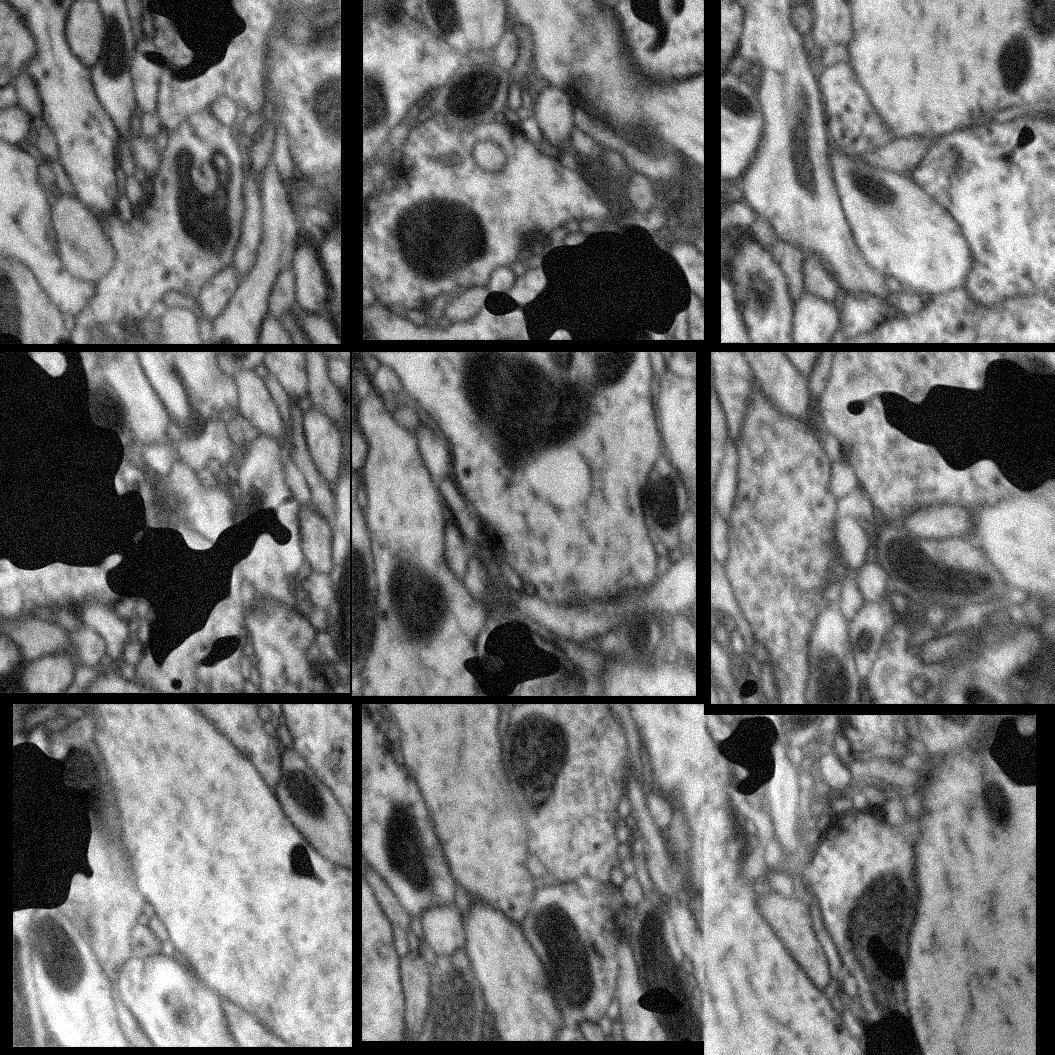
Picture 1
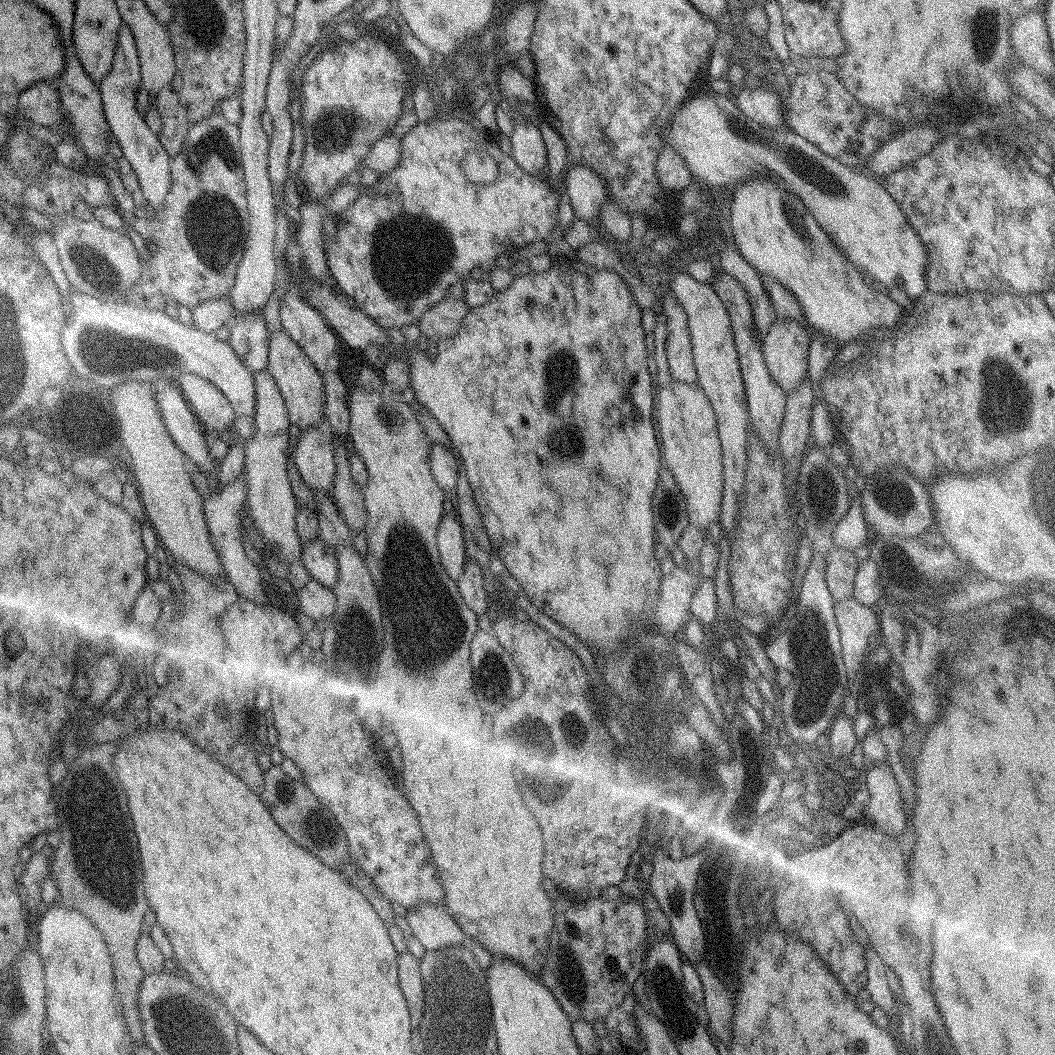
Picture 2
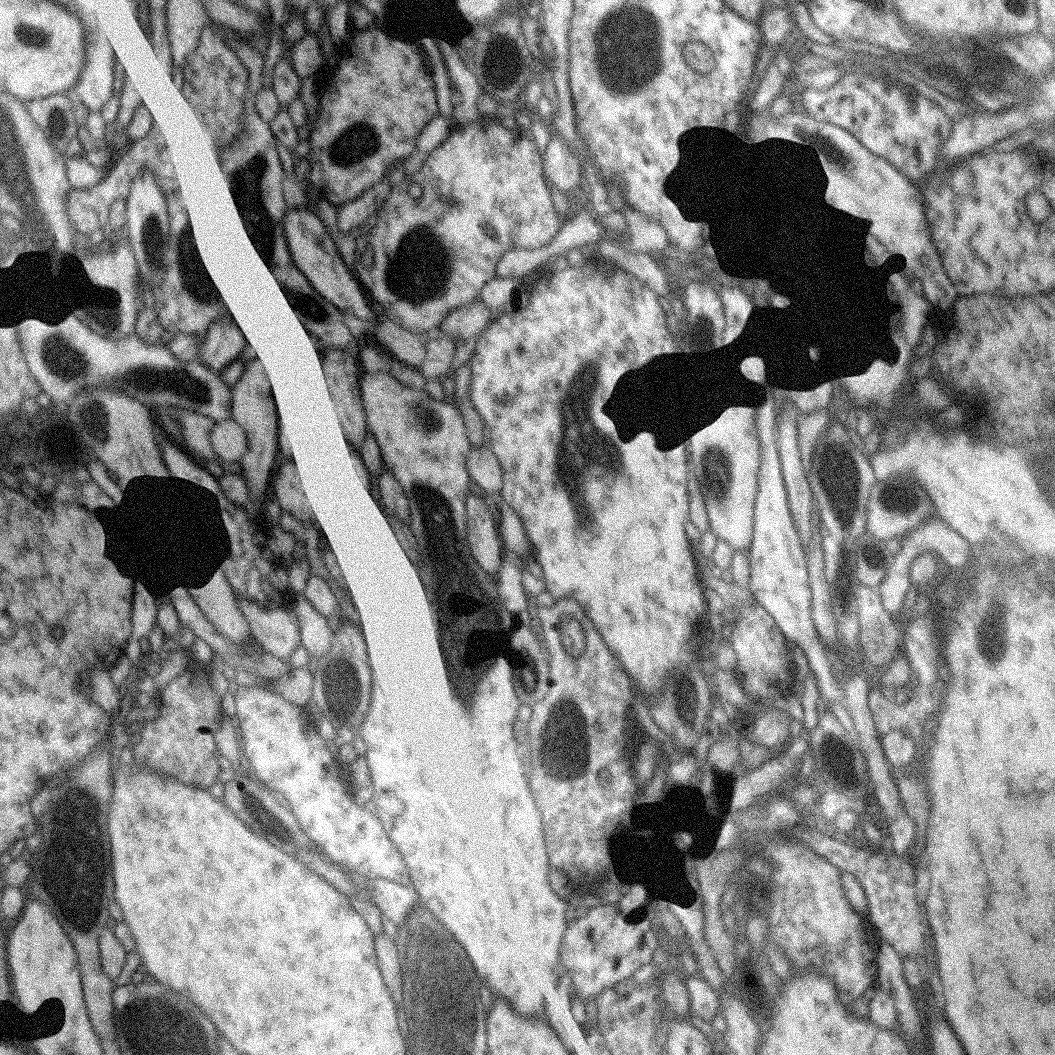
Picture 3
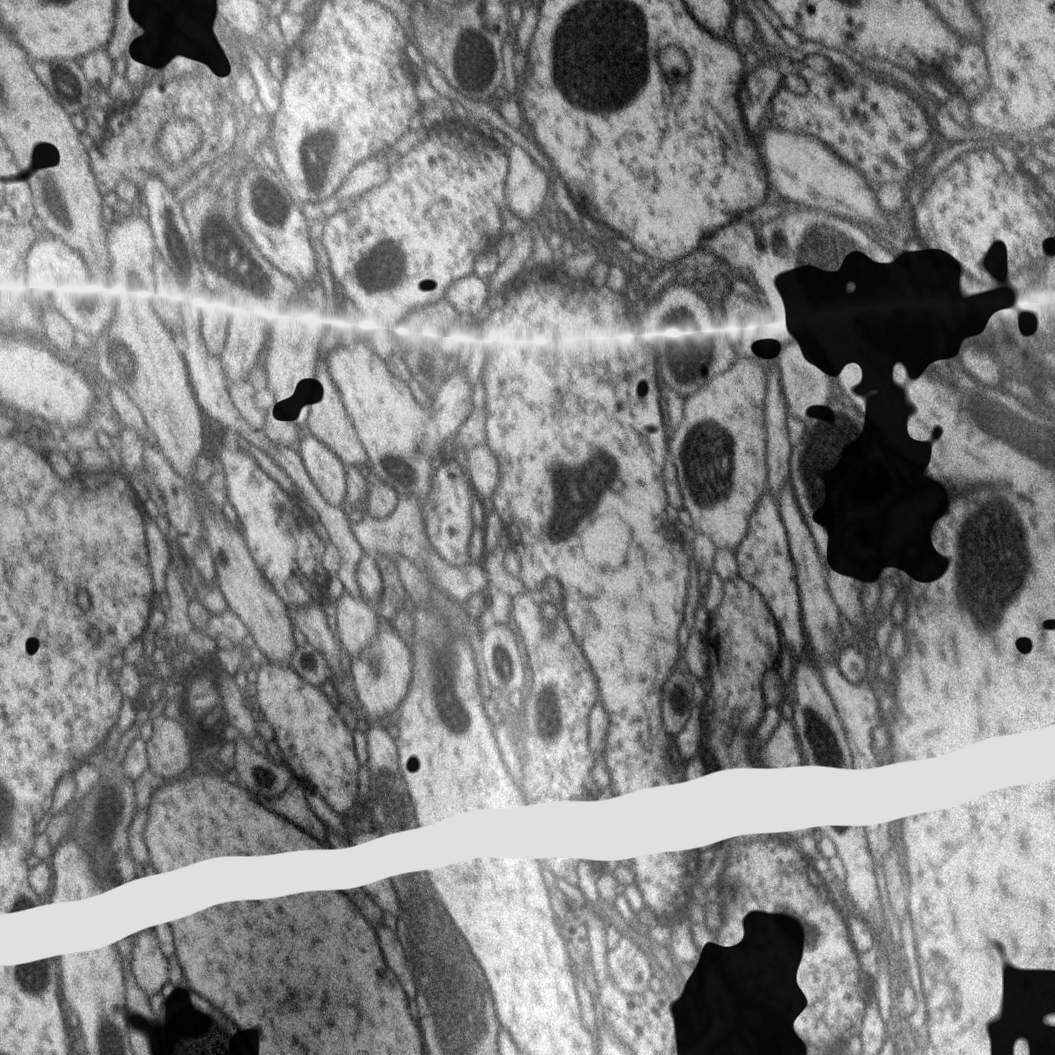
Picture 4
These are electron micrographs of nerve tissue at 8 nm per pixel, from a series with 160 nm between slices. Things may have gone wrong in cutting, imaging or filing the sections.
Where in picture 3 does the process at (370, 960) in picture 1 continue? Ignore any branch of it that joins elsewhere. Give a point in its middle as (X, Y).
(277, 953)

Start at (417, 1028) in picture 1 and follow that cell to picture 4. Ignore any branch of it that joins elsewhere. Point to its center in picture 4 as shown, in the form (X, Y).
(394, 955)

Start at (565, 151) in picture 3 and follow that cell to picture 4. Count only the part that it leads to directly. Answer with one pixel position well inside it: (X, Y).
(528, 190)

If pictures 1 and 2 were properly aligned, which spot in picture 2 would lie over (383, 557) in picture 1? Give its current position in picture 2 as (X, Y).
(379, 560)

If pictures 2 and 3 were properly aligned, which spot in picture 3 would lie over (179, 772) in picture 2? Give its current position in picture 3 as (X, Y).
(154, 774)

